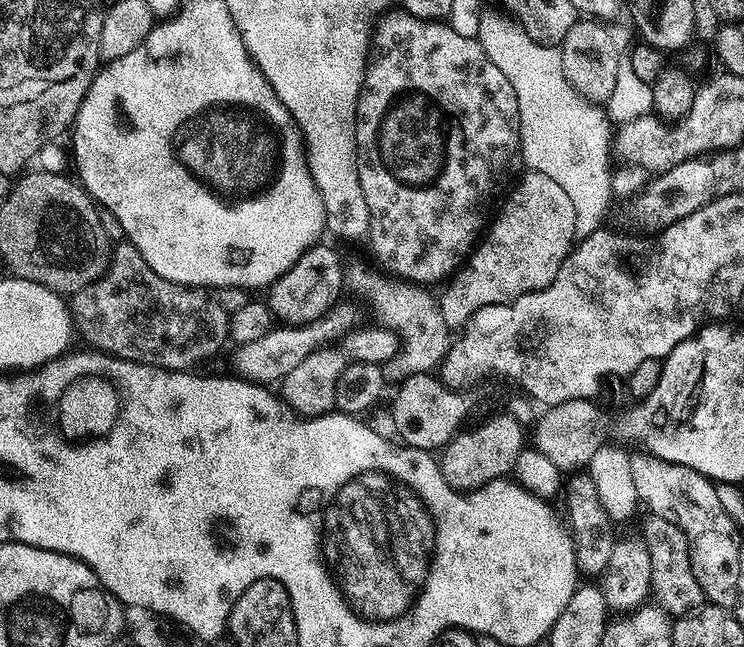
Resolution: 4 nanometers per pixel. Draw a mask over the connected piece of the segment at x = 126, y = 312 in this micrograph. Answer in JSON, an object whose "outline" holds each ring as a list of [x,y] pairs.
{"outline":[[[127,242],[117,243],[107,272],[93,284],[71,293],[70,313],[73,329],[85,340],[85,345],[107,356],[117,356],[130,362],[149,364],[155,368],[168,368],[171,372],[195,369],[195,364],[214,355],[225,343],[229,343],[228,327],[234,310],[246,303],[246,296],[238,288],[209,288],[179,284],[162,278],[138,254],[138,250]]]}

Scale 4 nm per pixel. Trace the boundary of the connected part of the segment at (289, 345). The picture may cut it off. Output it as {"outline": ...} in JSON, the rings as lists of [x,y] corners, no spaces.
{"outline":[[[333,310],[328,315],[318,318],[309,324],[294,324],[291,326],[276,326],[257,342],[239,345],[234,356],[235,371],[241,380],[248,380],[254,384],[273,385],[283,380],[286,374],[294,370],[305,360],[311,352],[323,348],[331,343],[332,338],[339,339],[349,331],[350,324],[339,310]]]}

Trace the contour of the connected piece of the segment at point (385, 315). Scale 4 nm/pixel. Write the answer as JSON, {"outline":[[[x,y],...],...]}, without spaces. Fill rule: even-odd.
{"outline":[[[348,268],[346,286],[356,295],[365,298],[375,316],[386,328],[393,330],[401,340],[401,351],[387,361],[383,376],[387,383],[399,384],[414,374],[435,371],[451,348],[452,330],[444,322],[437,297],[429,289],[409,281],[387,276],[374,269]]]}

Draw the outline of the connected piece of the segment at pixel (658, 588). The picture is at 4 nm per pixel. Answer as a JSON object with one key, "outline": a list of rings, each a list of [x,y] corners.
{"outline":[[[654,515],[647,517],[644,524],[642,541],[648,548],[650,570],[652,571],[651,595],[656,596],[655,603],[668,613],[669,617],[685,616],[705,603],[702,586],[698,586],[698,578],[694,578],[694,570],[690,566],[688,543],[682,530],[674,522],[666,522],[666,518]]]}

